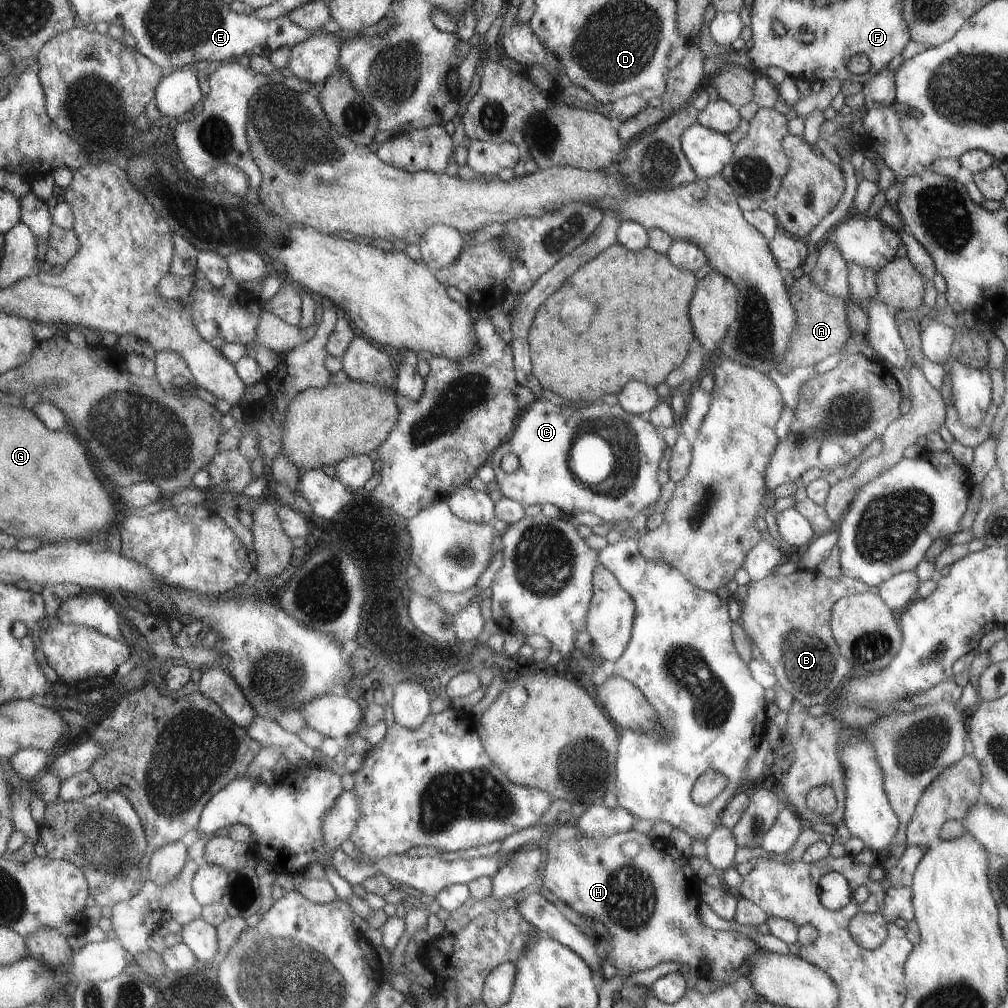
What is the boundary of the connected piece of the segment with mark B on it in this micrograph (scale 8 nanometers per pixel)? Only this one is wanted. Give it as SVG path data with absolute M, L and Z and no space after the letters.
M795 569L787 575L771 573L761 580L750 581L746 590L747 594L740 603L740 615L737 622L744 630L749 642L761 654L761 660L772 668L776 685L781 686L793 697L793 700L805 708L830 701L839 687L847 680L847 672L849 672L849 664L845 658L839 656L837 645L831 636L829 626L831 606L842 596L867 592L869 586L843 575L826 578L818 570L811 572L811 570Z

